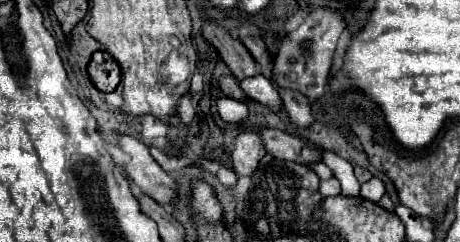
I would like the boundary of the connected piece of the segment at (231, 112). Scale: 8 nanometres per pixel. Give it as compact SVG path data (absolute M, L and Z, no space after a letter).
M219 93L217 111L225 123L245 123L249 119L249 109L245 103Z

